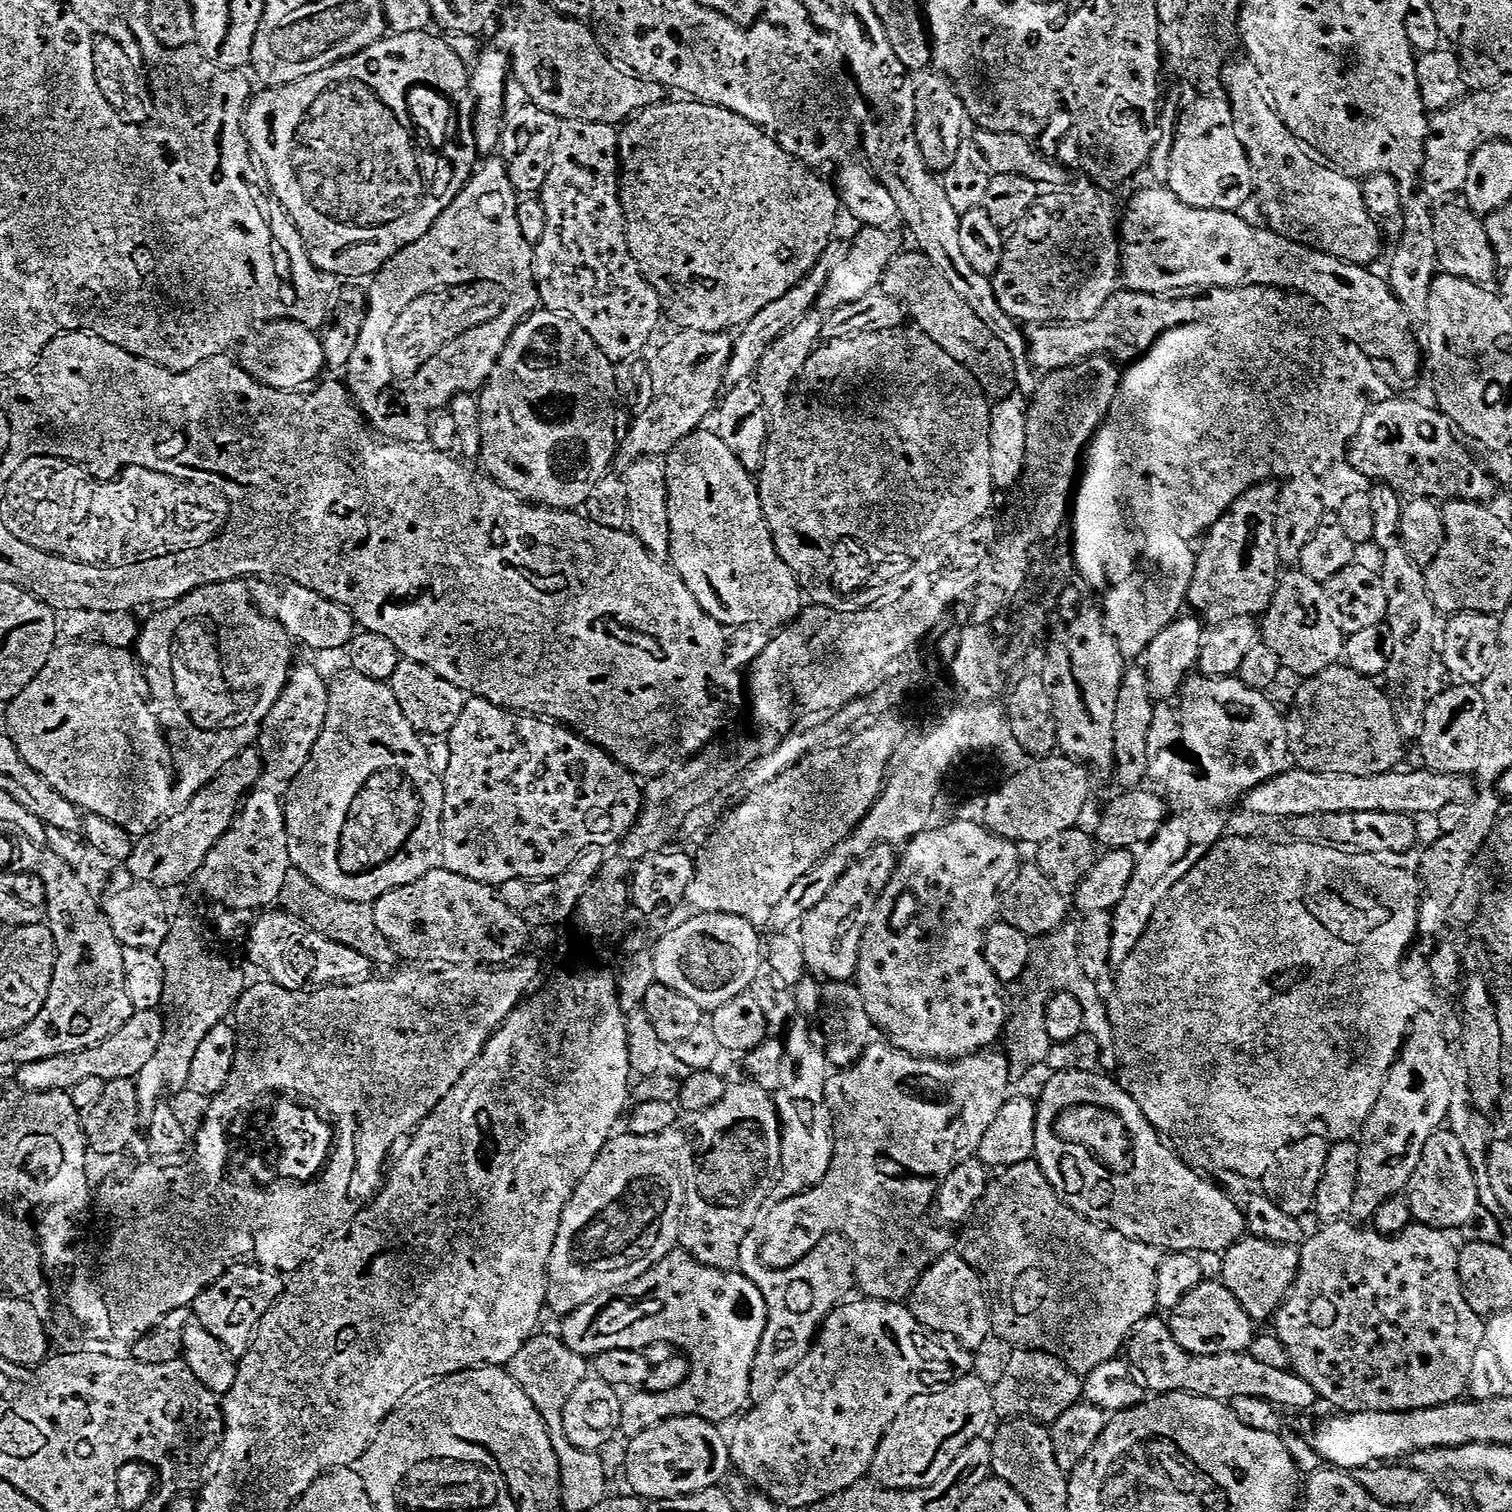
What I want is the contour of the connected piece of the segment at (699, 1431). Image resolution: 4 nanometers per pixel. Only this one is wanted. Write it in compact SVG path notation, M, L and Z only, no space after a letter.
M675 1417L637 1434L624 1464L629 1489L651 1502L717 1487L728 1468L730 1472L730 1444L716 1428L713 1421L701 1417Z

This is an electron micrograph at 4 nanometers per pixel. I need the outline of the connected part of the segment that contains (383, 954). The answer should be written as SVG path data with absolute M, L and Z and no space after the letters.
M293 867L289 868L286 874L279 903L286 906L287 911L293 916L305 920L318 934L326 934L326 938L342 946L350 946L350 950L358 950L358 954L366 954L377 965L397 963L396 951L378 928L371 904L346 902L346 898L334 898L334 894L326 894L326 890L314 886L314 882L310 882L310 878L302 874L302 870Z

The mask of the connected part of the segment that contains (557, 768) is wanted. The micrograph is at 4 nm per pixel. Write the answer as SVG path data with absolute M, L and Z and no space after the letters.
M472 696L465 699L462 718L454 722L447 737L450 744L450 764L442 774L444 821L438 824L439 850L442 866L454 874L462 874L462 878L470 878L474 882L482 882L489 886L501 886L514 879L555 880L557 876L570 871L572 865L585 852L592 849L608 850L611 844L619 845L640 816L642 784L636 773L630 771L625 764L620 764L609 752L585 740L579 732L555 720L502 708L499 704L482 699L481 696Z

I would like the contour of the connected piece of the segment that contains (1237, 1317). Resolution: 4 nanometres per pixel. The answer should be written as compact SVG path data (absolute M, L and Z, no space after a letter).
M1205 1279L1198 1290L1190 1290L1178 1306L1171 1309L1167 1317L1168 1328L1172 1331L1174 1342L1182 1346L1182 1350L1190 1350L1190 1354L1234 1354L1248 1352L1254 1337L1254 1322L1246 1310L1242 1310L1242 1302L1219 1280Z

